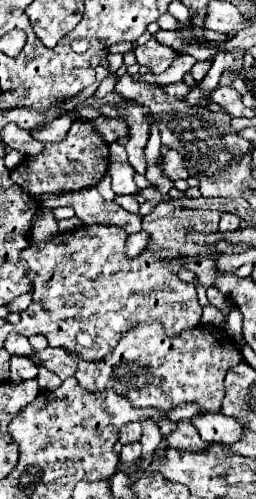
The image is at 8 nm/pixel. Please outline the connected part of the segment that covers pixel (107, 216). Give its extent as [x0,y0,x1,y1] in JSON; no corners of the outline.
[42,187,140,233]

